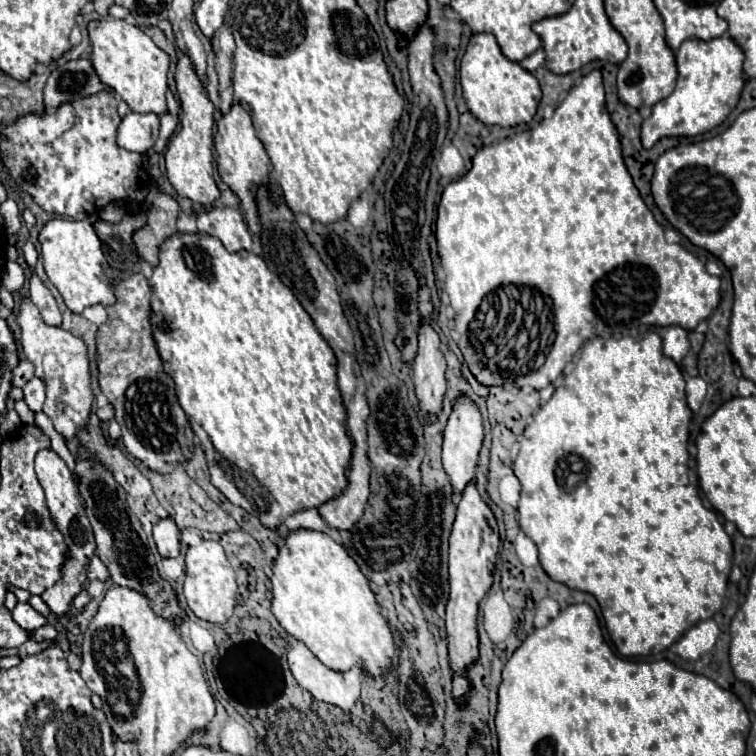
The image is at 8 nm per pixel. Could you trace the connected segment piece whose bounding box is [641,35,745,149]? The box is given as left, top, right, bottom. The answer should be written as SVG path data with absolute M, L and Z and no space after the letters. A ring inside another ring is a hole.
M729 35L711 41L683 41L675 53L679 73L675 91L653 105L651 117L647 117L641 125L641 145L651 149L663 137L695 137L721 125L739 101L745 81L741 71L743 59L741 47Z

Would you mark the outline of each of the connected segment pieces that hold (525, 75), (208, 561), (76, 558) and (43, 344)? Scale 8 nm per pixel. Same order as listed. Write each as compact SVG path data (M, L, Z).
M491 33L471 35L465 55L461 59L459 81L467 109L473 113L475 119L479 119L485 125L515 127L521 123L529 123L541 99L537 79L519 63L513 63L505 57Z
M201 541L195 547L189 547L185 553L185 585L183 593L187 599L189 609L209 623L225 623L235 609L237 603L237 583L235 583L235 571L231 569L231 563L225 557L223 547L217 541Z
M51 449L39 451L35 457L35 473L39 477L41 487L45 489L45 501L47 501L47 509L53 517L55 529L65 537L65 545L67 545L67 553L65 553L65 563L61 567L61 577L59 581L45 589L45 593L41 595L41 599L47 603L47 607L51 609L53 615L63 617L69 613L69 609L73 607L73 599L81 593L85 581L87 581L87 569L91 563L91 557L95 555L95 541L93 541L93 527L89 525L89 519L85 517L85 507L79 499L77 493L77 485L65 465L65 461Z
M29 297L19 301L17 323L21 327L21 347L23 355L35 365L35 377L45 381L47 399L43 405L43 413L53 421L55 431L63 439L73 439L79 431L87 429L87 421L91 415L91 405L95 401L91 391L91 373L89 373L89 359L87 359L87 345L81 337L61 329L49 327L43 323L39 309L33 305Z

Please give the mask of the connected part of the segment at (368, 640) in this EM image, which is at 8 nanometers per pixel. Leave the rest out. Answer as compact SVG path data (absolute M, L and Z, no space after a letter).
M295 529L285 535L279 555L271 565L271 613L279 625L303 641L315 657L335 671L361 665L369 675L387 669L395 655L395 643L385 617L379 613L367 577L347 551L321 531Z

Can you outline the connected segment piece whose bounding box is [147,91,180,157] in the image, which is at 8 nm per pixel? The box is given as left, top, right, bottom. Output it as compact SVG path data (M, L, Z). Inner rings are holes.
M171 91L166 94L166 102L167 112L159 116L159 139L155 141L153 149L149 149L149 151L147 151L147 157L151 157L153 153L163 153L163 151L165 151L165 147L167 147L167 143L169 143L169 137L174 134L178 125L180 103L175 97L173 97L173 93L171 93Z

